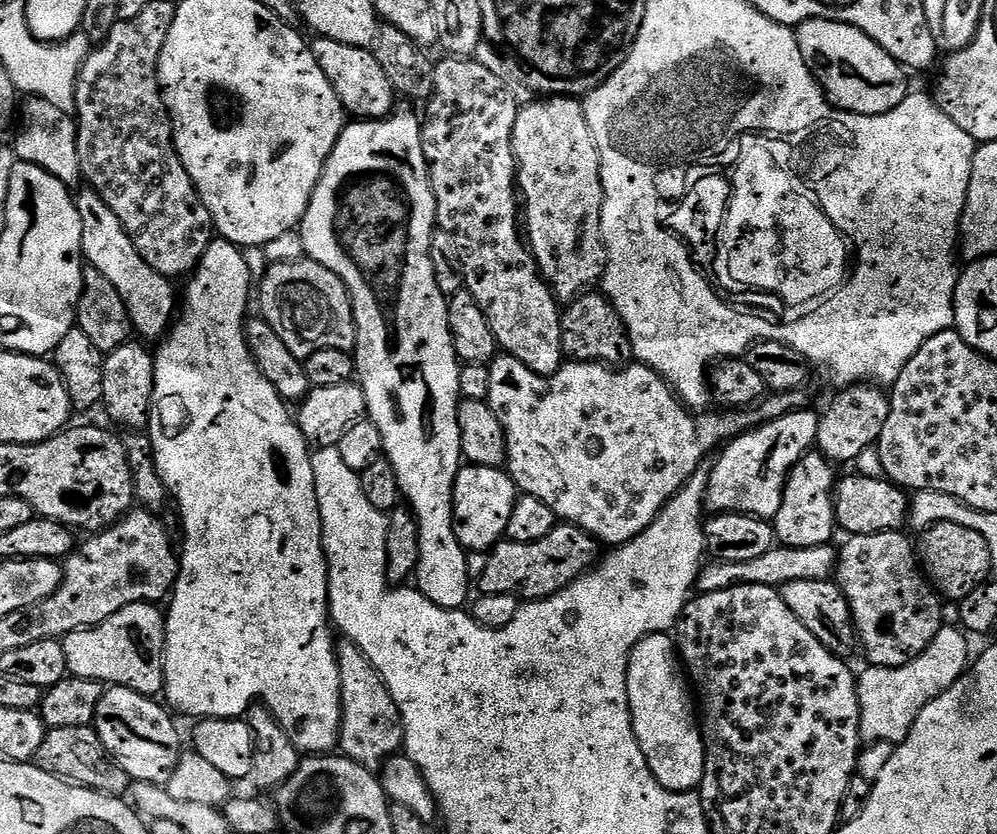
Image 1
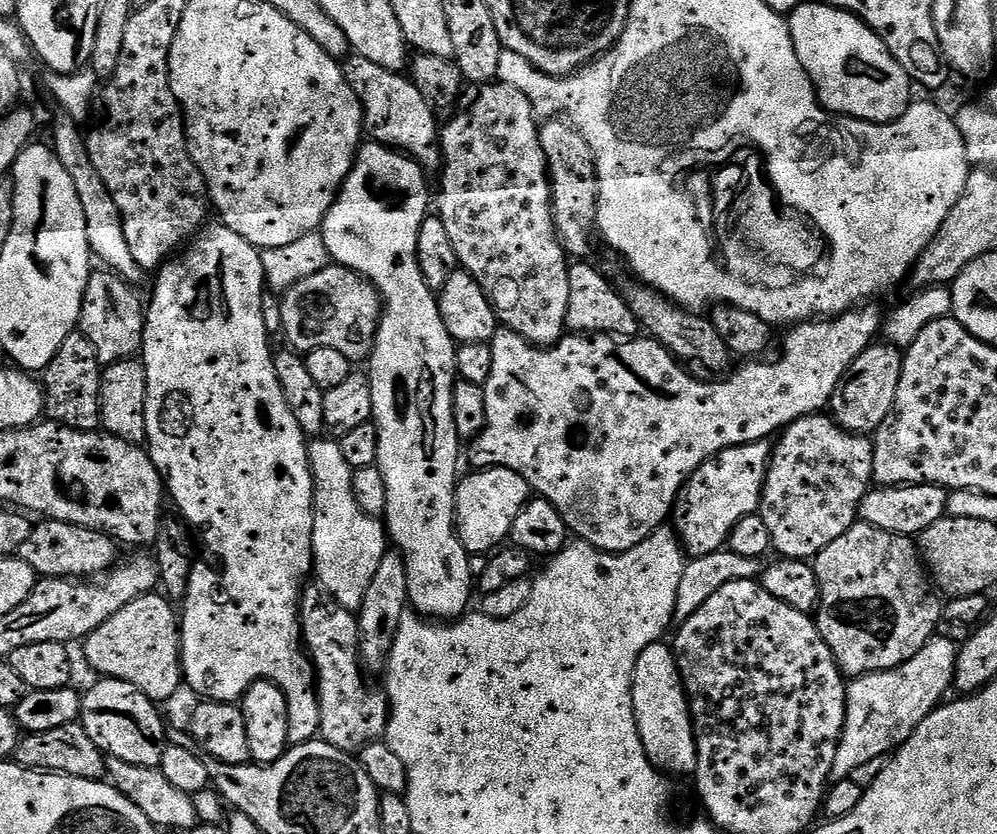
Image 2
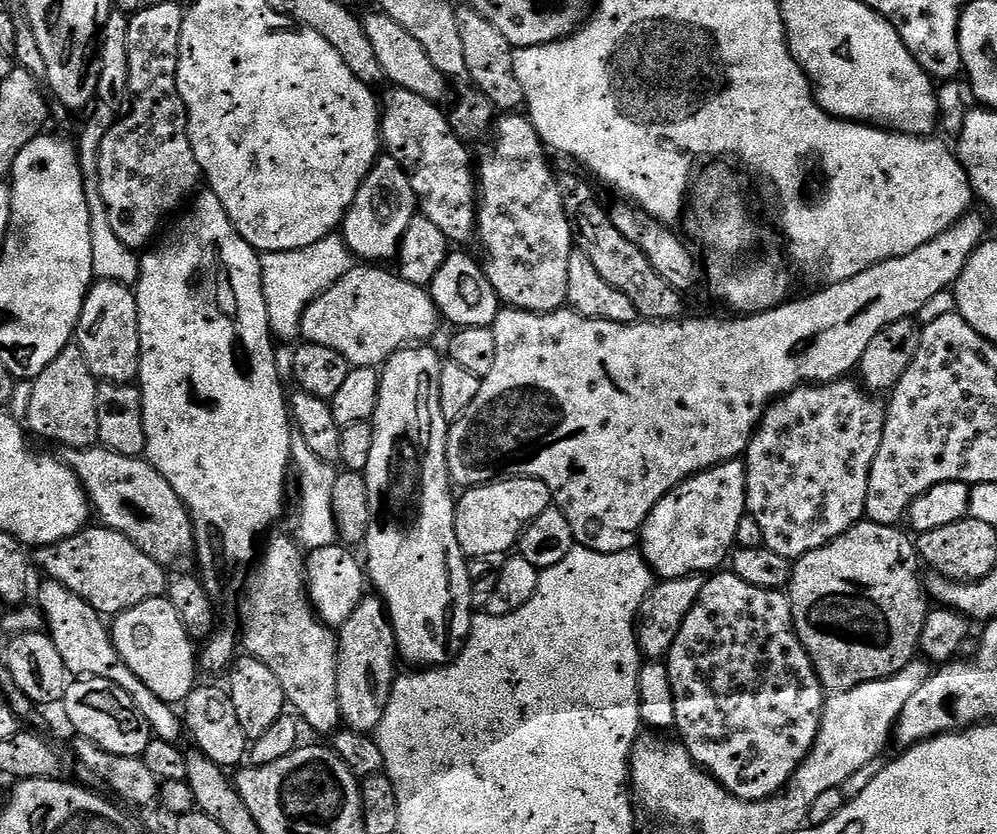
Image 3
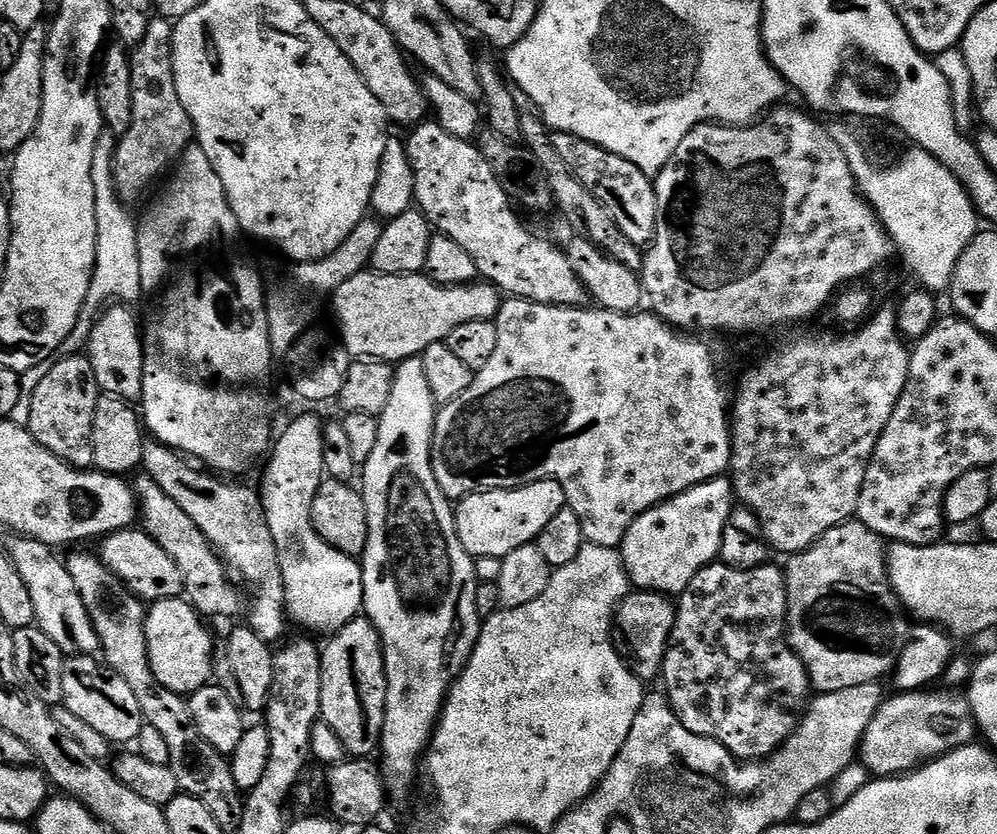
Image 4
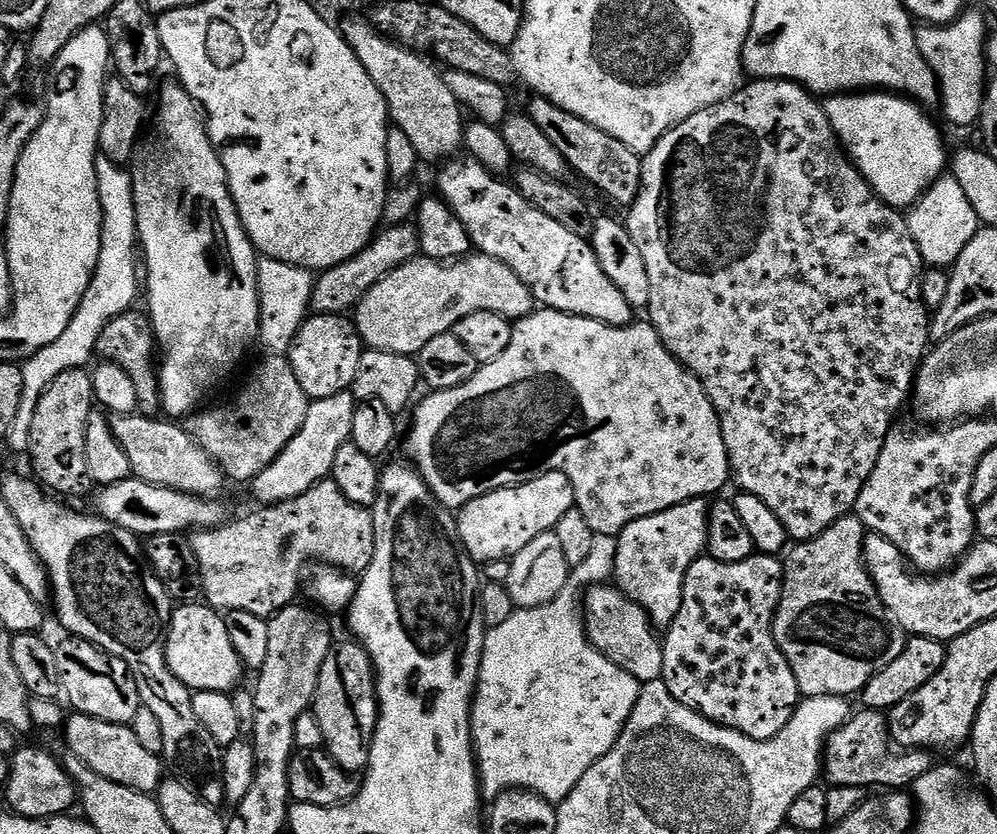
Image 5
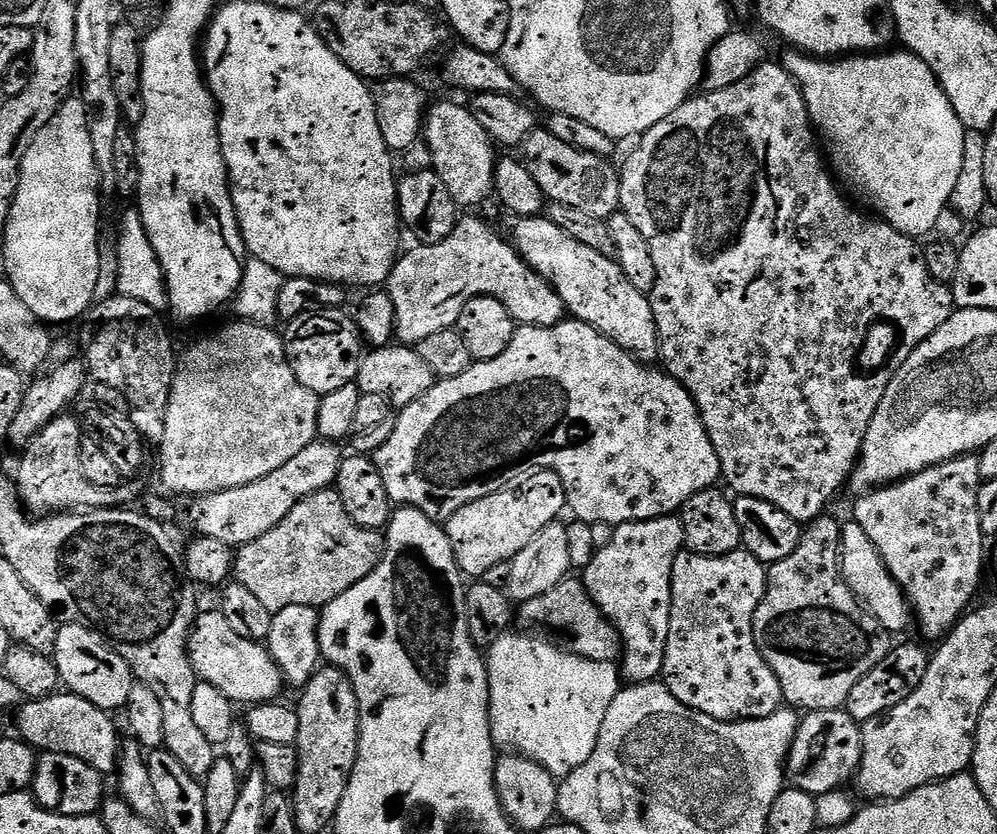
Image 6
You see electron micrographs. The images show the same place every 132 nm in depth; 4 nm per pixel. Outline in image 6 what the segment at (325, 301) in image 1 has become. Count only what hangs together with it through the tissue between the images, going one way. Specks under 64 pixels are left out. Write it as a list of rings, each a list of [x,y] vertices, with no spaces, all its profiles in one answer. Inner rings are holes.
[[[476,214],[457,219],[450,238],[437,244],[417,243],[392,267],[386,294],[394,302],[394,336],[401,345],[415,346],[430,334],[455,328],[462,306],[479,296],[498,298],[520,326],[545,328],[565,319],[564,302],[547,279],[539,276],[505,237],[504,241],[486,221],[472,215]]]

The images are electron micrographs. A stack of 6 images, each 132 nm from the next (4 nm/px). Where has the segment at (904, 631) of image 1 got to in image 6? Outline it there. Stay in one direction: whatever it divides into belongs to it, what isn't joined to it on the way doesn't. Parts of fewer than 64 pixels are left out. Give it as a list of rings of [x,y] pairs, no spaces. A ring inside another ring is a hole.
[[[831,514],[817,516],[811,524],[807,525],[801,531],[798,550],[794,550],[794,554],[790,554],[790,558],[782,558],[782,562],[778,562],[768,568],[768,589],[758,606],[758,610],[754,614],[754,638],[756,639],[758,650],[762,654],[762,658],[766,658],[770,670],[774,670],[774,674],[782,686],[782,694],[785,701],[796,710],[804,708],[803,710],[807,710],[808,712],[821,712],[822,710],[830,710],[831,708],[844,708],[850,698],[850,690],[854,690],[855,684],[861,678],[866,678],[866,674],[870,674],[870,670],[874,670],[874,666],[878,666],[878,662],[882,662],[882,658],[886,658],[888,651],[894,647],[893,637],[882,626],[882,622],[878,622],[878,618],[874,618],[866,611],[856,601],[856,595],[852,593],[850,586],[846,586],[844,575],[840,572],[841,527],[841,521],[836,521]]]

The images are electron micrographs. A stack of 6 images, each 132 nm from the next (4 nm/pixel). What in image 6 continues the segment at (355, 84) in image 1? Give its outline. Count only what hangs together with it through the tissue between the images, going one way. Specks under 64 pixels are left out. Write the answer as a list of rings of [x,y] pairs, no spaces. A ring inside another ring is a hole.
[[[522,216],[515,221],[512,228],[511,243],[520,256],[538,273],[551,284],[553,290],[562,298],[567,315],[573,320],[581,320],[594,330],[598,330],[606,338],[610,338],[622,350],[626,350],[641,364],[655,365],[660,360],[660,339],[658,338],[658,326],[654,322],[654,310],[649,293],[638,290],[622,274],[619,264],[615,260],[598,254],[598,250],[590,250],[590,246],[582,246],[582,242],[570,238],[566,230],[554,226],[554,222],[539,216]]]

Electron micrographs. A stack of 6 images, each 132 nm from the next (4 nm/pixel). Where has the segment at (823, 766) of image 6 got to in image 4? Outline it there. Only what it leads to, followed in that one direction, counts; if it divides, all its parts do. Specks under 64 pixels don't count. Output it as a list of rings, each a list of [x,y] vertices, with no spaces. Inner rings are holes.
[[[921,690],[918,692],[902,692],[899,694],[892,694],[885,699],[884,703],[880,705],[879,710],[874,714],[874,718],[870,722],[870,726],[866,726],[866,734],[860,740],[860,750],[858,753],[859,763],[866,766],[866,770],[873,777],[876,778],[891,778],[893,776],[903,776],[909,772],[917,771],[929,764],[931,760],[937,760],[939,756],[945,756],[947,752],[954,751],[955,748],[965,748],[968,744],[973,743],[977,739],[978,729],[976,727],[976,719],[968,707],[967,695],[958,693],[956,690],[948,690],[952,692],[936,692],[937,690]]]

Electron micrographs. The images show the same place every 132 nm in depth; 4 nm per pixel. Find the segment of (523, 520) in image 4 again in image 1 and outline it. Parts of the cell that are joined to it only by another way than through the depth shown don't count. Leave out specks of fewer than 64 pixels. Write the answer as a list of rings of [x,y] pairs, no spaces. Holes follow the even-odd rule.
[[[477,464],[461,467],[452,491],[452,521],[454,522],[454,534],[462,547],[468,552],[488,552],[505,539],[510,526],[510,514],[514,514],[517,495],[516,482],[504,468],[487,468]]]

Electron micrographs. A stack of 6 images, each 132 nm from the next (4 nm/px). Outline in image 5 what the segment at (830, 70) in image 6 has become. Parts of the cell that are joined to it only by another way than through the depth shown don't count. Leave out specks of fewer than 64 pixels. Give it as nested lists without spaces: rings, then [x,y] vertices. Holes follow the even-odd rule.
[[[887,90],[837,94],[823,101],[824,113],[845,153],[864,181],[884,203],[897,210],[911,209],[945,173],[948,164],[940,134],[916,101]]]

